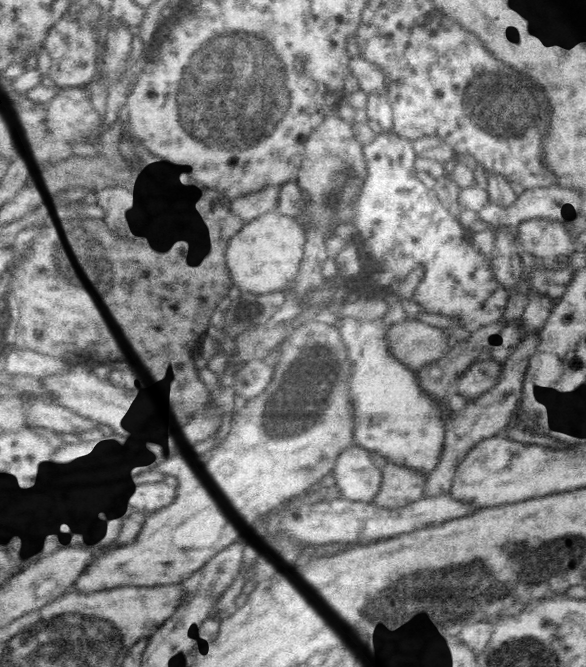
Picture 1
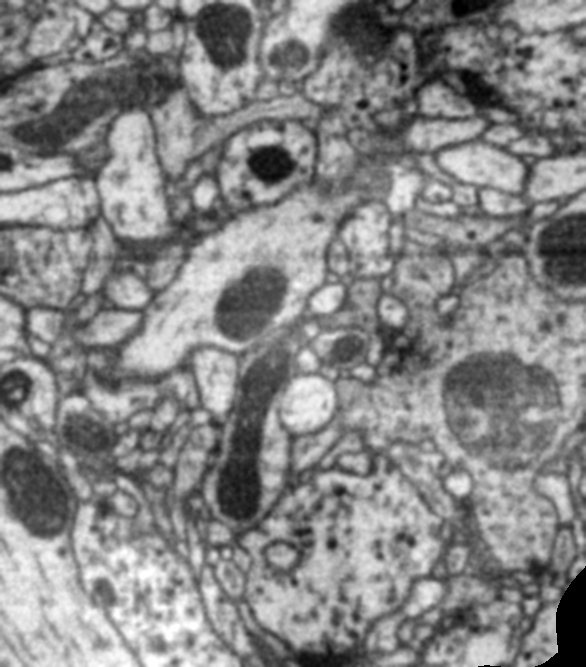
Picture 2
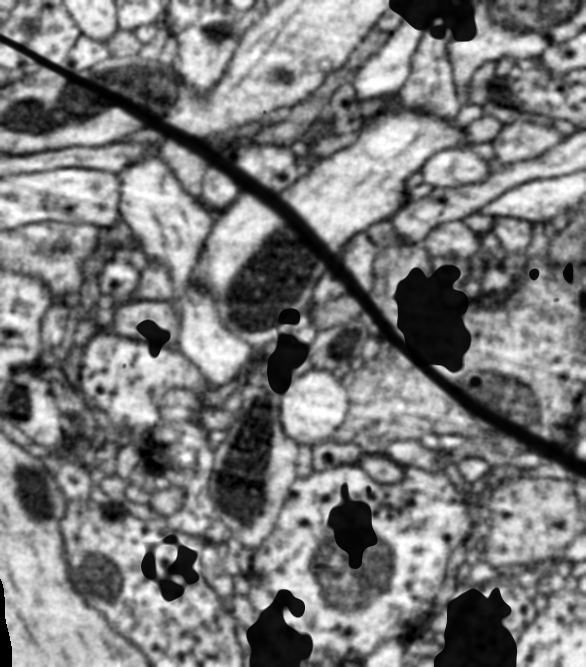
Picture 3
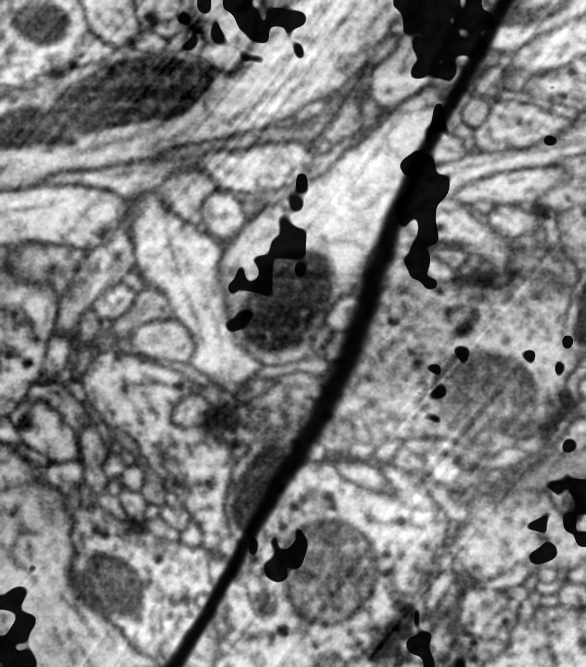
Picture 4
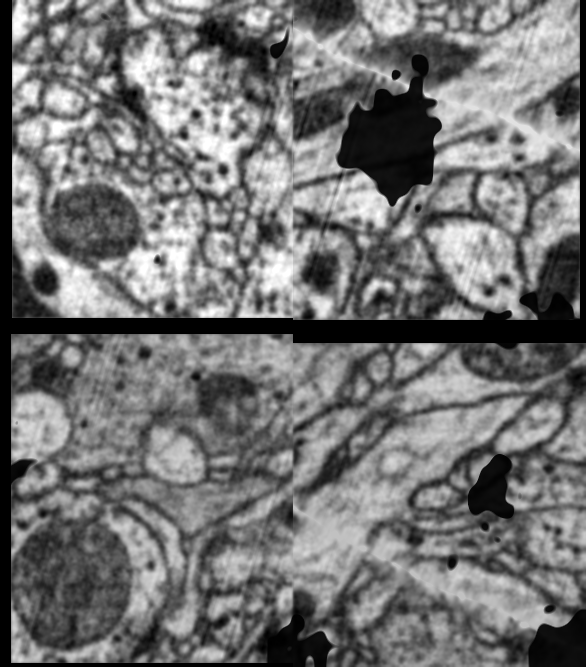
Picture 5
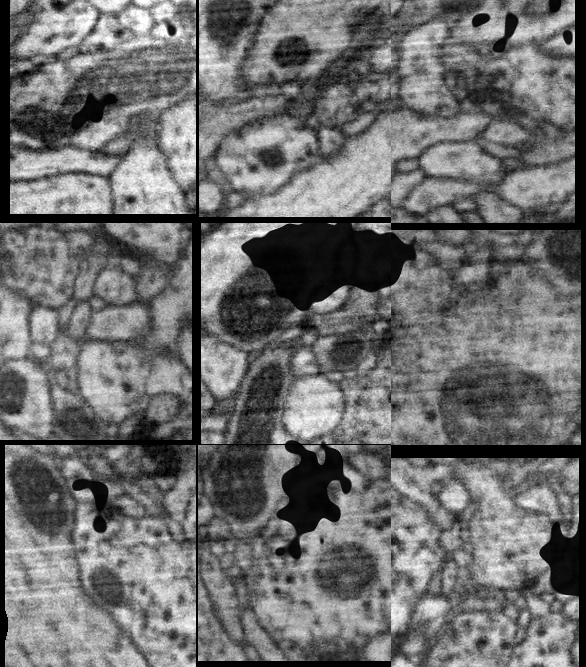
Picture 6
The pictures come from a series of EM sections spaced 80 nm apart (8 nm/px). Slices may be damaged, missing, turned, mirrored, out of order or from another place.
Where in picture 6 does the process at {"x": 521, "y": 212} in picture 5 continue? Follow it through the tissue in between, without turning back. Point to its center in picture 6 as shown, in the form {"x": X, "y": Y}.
{"x": 208, "y": 197}

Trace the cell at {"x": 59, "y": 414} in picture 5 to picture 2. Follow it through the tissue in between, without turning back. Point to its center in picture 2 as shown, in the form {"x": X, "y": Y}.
{"x": 310, "y": 403}

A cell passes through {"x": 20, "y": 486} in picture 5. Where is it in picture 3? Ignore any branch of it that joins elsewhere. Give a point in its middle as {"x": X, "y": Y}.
{"x": 330, "y": 454}

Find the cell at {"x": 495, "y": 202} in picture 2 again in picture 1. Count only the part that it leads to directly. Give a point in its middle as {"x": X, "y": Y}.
{"x": 61, "y": 420}

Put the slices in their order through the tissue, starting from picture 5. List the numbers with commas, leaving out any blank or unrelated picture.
5, 1, 4, 3, 6, 2

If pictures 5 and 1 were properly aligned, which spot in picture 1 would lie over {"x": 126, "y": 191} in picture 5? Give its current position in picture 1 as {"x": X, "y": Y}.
{"x": 476, "y": 138}

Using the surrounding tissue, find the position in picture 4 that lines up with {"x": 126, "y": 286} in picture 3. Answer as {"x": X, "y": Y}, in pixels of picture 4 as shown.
{"x": 130, "y": 305}

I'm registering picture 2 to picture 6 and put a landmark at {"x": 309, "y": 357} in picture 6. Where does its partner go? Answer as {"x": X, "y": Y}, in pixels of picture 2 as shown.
{"x": 304, "y": 358}

